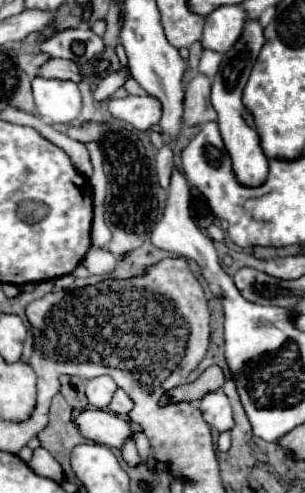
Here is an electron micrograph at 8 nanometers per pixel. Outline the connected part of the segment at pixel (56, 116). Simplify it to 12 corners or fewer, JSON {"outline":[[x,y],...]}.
{"outline":[[32,79],[36,113],[52,125],[78,119],[74,81]]}

